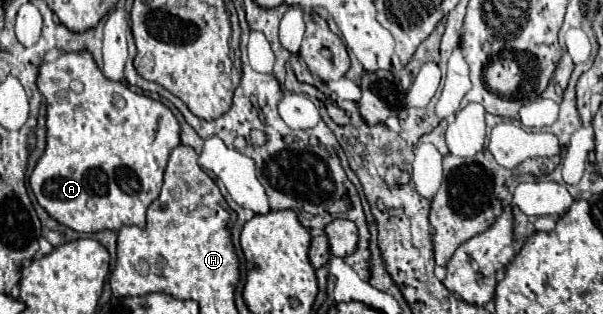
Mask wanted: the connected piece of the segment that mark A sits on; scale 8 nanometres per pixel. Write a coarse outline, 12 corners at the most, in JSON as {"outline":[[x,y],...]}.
{"outline":[[90,53],[42,63],[36,201],[146,227],[180,125]]}

